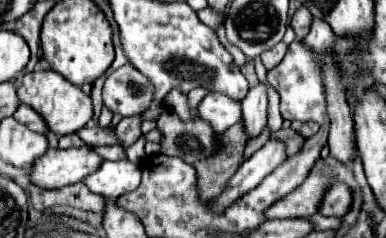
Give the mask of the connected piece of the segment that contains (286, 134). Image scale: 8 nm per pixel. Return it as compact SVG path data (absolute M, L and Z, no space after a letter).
M280 129L276 133L272 133L272 137L280 137L282 141L286 141L286 149L288 149L288 155L294 155L302 149L304 145L304 137L292 129Z

